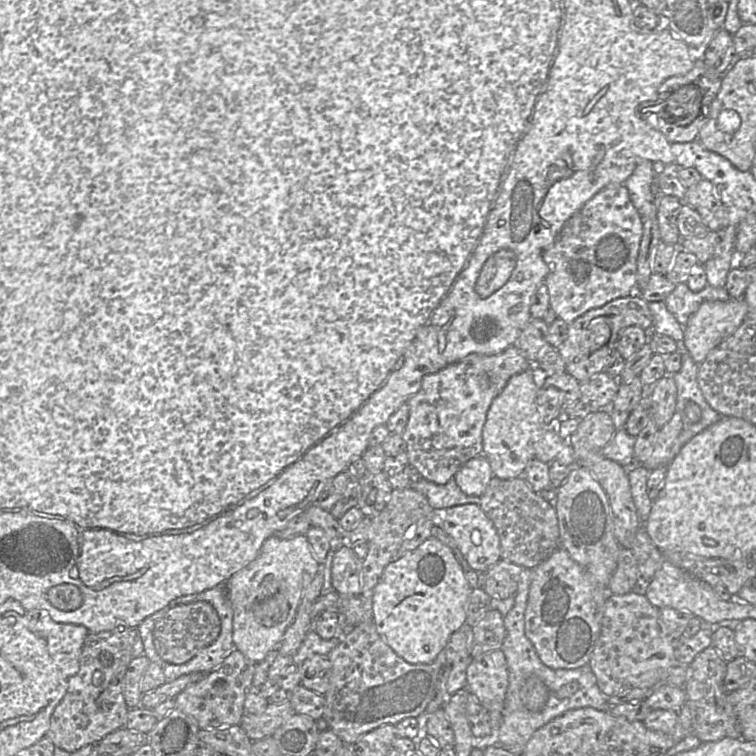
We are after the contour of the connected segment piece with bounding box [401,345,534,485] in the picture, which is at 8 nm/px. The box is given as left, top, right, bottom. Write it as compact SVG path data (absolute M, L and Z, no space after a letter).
M513 345L496 355L470 354L436 373L425 376L420 390L407 402L409 419L401 435L406 443L410 465L416 468L424 479L438 485L446 484L468 460L482 454L482 430L493 400L512 376L532 366L534 365L517 346Z

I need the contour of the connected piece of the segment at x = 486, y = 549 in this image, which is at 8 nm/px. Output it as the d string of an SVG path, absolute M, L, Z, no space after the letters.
M474 503L434 510L436 524L453 538L469 566L476 572L487 572L501 560L500 538L491 519Z

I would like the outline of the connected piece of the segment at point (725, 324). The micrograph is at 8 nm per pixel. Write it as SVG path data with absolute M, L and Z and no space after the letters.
M743 298L703 302L684 327L684 343L700 364L722 341L731 336L748 314Z

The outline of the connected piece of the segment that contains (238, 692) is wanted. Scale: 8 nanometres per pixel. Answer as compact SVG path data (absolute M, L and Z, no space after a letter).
M236 648L220 666L186 687L175 699L175 708L193 717L200 729L240 725L244 702L255 671L255 664Z

